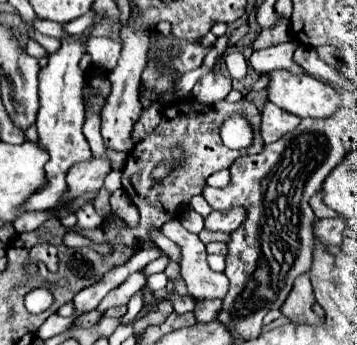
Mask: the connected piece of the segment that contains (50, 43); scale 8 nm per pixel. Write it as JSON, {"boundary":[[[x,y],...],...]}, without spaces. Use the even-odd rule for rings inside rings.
{"boundary":[[[37,32],[37,34],[31,34],[31,38],[37,40],[37,42],[39,42],[39,44],[49,52],[49,54],[55,52],[55,48],[61,44],[59,40],[55,40],[55,38],[51,38],[51,36],[43,36],[43,34],[39,34],[39,32]]]}

